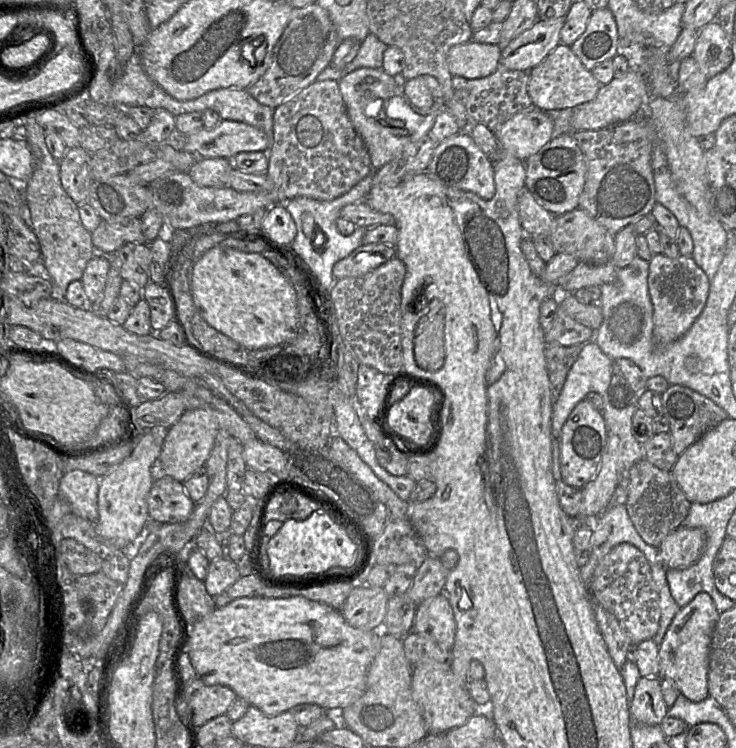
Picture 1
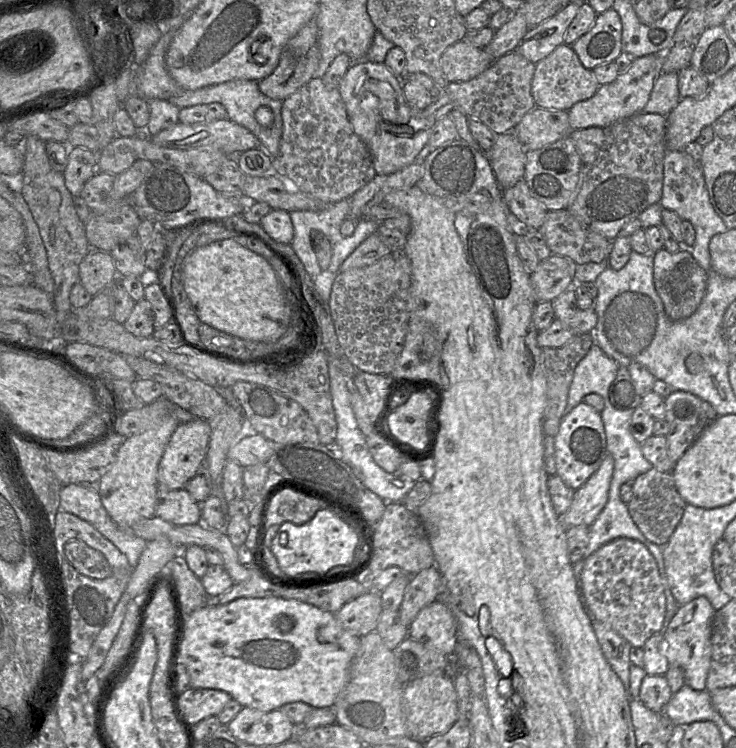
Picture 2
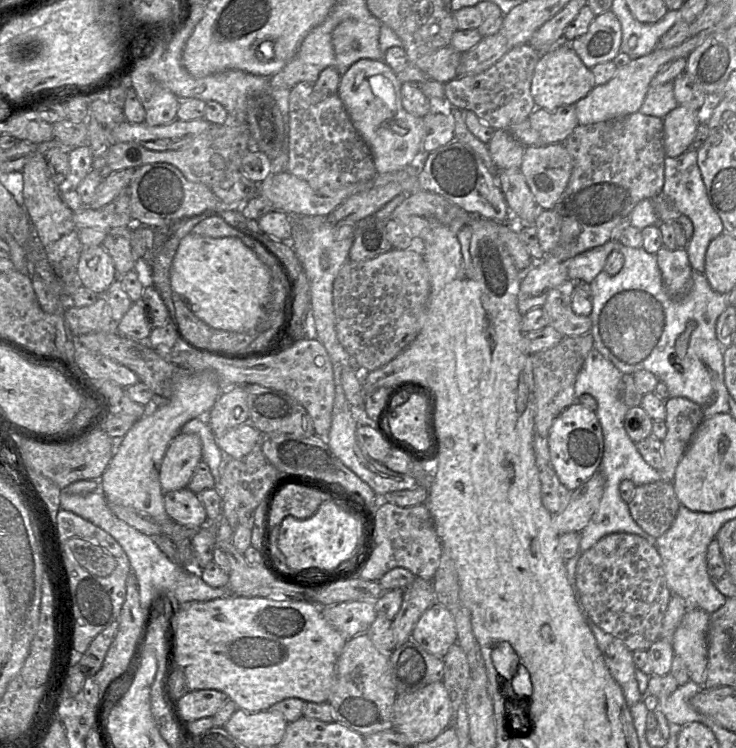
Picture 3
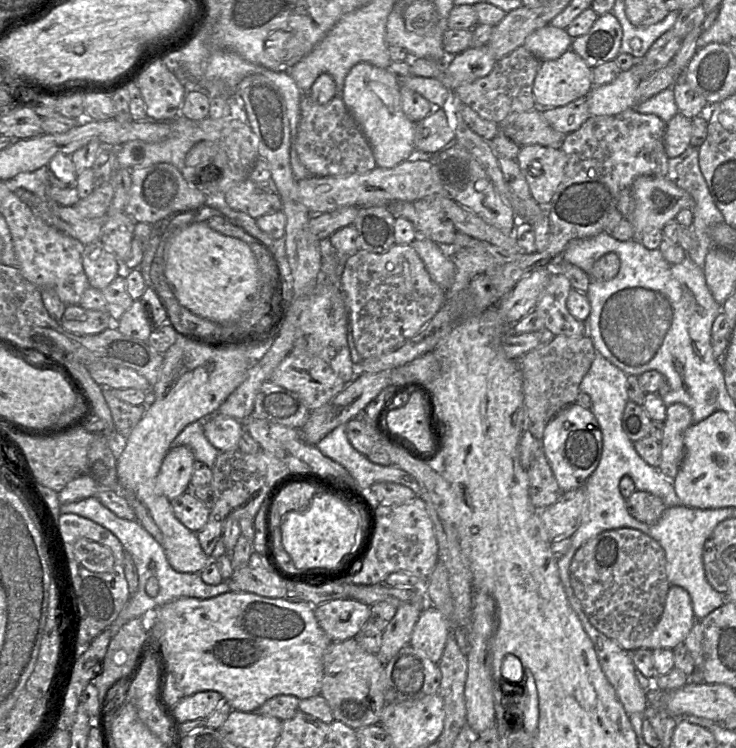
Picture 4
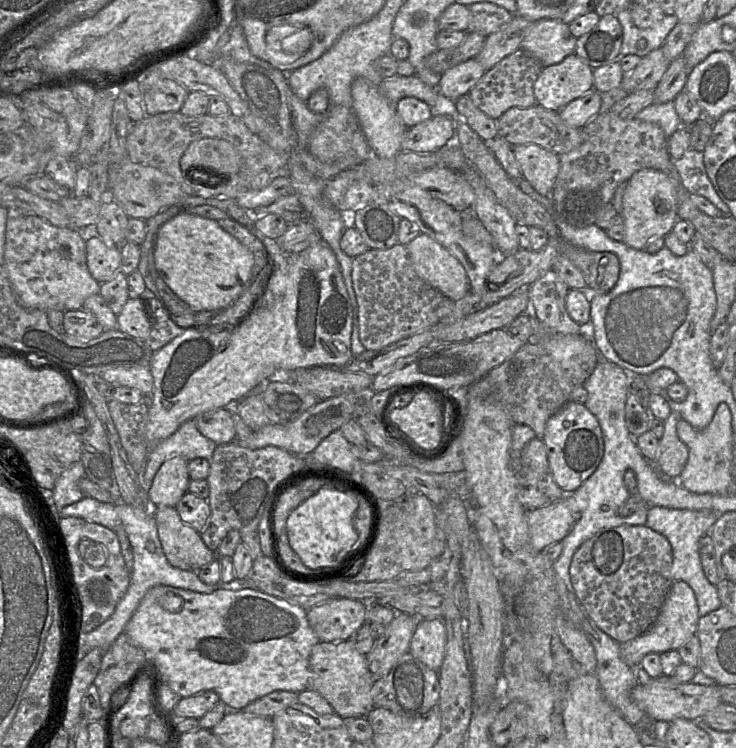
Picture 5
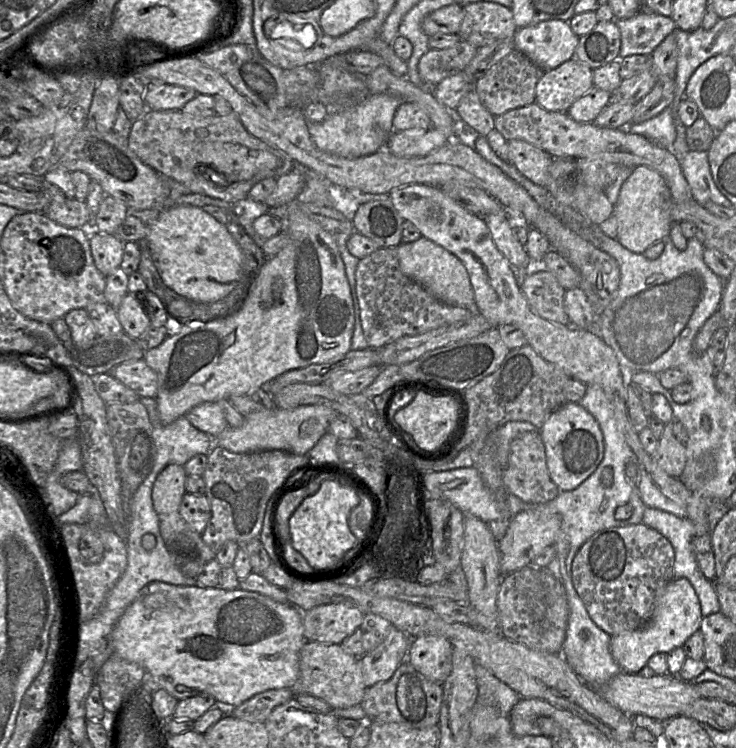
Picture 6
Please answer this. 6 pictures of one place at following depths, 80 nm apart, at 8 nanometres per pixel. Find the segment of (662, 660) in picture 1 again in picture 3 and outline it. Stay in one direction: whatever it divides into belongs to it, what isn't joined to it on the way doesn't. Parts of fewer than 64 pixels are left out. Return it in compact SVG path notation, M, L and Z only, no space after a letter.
M701 609L687 610L677 627L671 644L688 669L689 679L704 686L707 678L710 614Z

